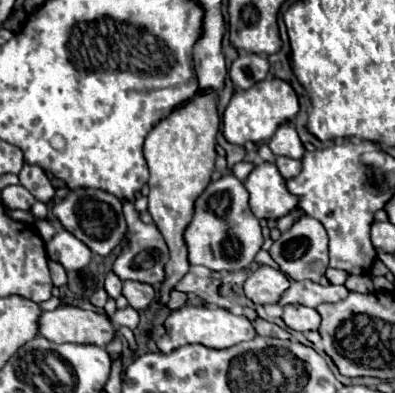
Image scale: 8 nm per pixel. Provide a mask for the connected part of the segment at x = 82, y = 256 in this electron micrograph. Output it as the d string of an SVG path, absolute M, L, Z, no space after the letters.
M68 231L56 233L54 239L46 243L46 249L48 255L54 261L62 263L66 271L80 271L92 259L92 251L80 239L74 239L74 235L70 235Z

